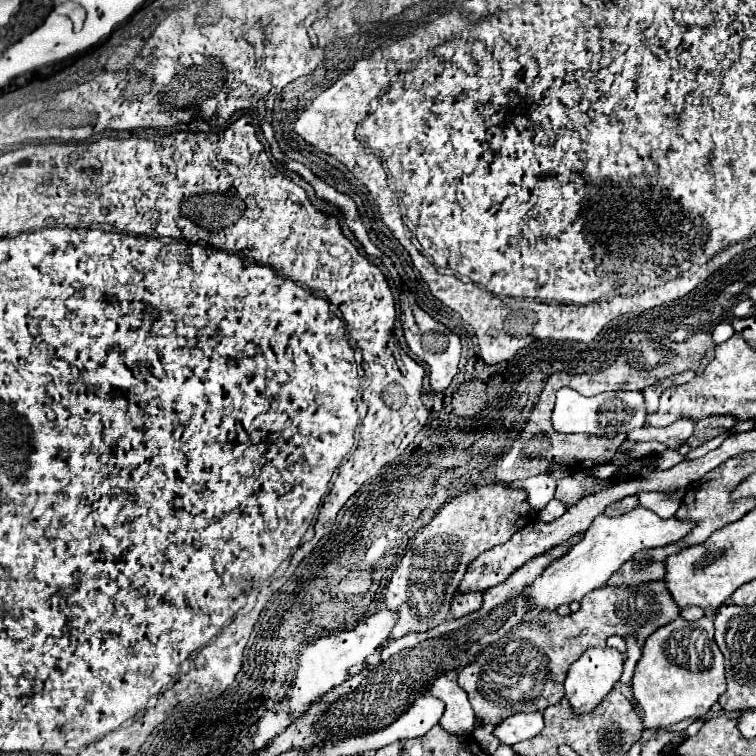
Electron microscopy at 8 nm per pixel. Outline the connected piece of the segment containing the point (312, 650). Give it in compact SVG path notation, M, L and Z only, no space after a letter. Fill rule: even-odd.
M378 610L372 616L368 616L366 620L358 622L358 626L350 630L350 634L348 634L348 630L340 630L340 632L334 632L330 636L322 636L322 638L312 640L302 650L302 654L298 658L298 670L294 674L294 680L292 680L292 686L288 692L288 708L290 708L288 714L290 714L290 718L296 720L298 716L302 716L310 708L310 704L318 702L328 690L342 684L348 678L350 666L366 662L366 658L376 652L378 644L388 638L386 634L390 634L394 622L396 622L396 616L390 610Z

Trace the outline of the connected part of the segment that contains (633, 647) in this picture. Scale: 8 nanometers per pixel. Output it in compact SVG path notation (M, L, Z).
M626 636L626 652L628 652L628 658L626 658L626 664L624 664L624 676L620 678L620 684L624 686L630 686L630 678L632 678L632 672L634 672L634 666L640 658L640 644L636 642L636 636Z

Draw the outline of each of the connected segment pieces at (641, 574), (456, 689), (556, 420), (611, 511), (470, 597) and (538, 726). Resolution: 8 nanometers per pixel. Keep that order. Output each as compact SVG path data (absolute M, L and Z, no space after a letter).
M678 544L666 546L666 548L650 548L644 552L636 552L612 580L608 580L606 586L640 586L646 582L662 580L664 578L664 558L670 554L676 554L680 550Z
M438 676L430 686L430 694L446 704L440 726L454 734L470 734L474 730L474 712L470 708L466 692L456 684L454 676Z
M560 388L556 392L556 406L552 412L552 424L556 432L566 432L566 434L588 432L608 438L644 426L644 418L646 418L646 404L642 392L604 392L586 398L570 388Z
M628 496L628 498L624 498L624 500L616 502L616 504L610 504L604 510L604 514L608 514L608 516L622 516L622 514L634 510L636 506L638 506L638 496Z
M478 590L472 592L456 592L450 612L452 618L460 618L460 616L468 616L470 612L476 612L482 606L483 593Z
M532 712L532 714L514 714L508 720L500 722L494 728L494 736L508 746L514 746L516 742L534 738L542 732L544 728L544 718L542 712Z

